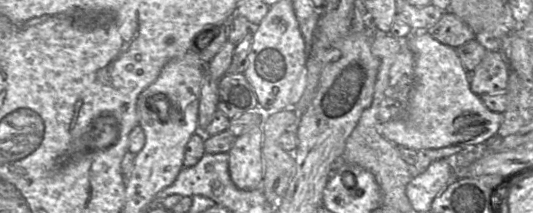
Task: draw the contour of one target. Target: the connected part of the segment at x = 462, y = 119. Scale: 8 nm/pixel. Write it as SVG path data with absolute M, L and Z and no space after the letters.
M413 32L408 47L414 55L414 81L403 117L379 123L384 138L416 151L449 146L475 147L498 134L503 114L490 111L470 88L469 73L455 48L444 45L428 32Z

